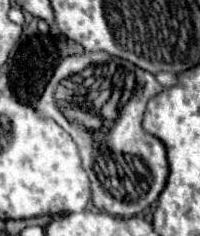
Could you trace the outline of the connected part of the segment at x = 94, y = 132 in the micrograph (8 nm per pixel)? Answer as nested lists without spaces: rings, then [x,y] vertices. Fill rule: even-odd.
[[[103,51],[63,59],[47,83],[37,103],[37,113],[57,121],[77,143],[81,165],[91,181],[91,201],[99,211],[133,217],[153,205],[163,191],[169,173],[165,147],[141,127],[147,99],[161,89],[149,71]],[[103,145],[111,149],[113,155],[103,155]],[[129,157],[137,157],[141,169],[131,169]]]

